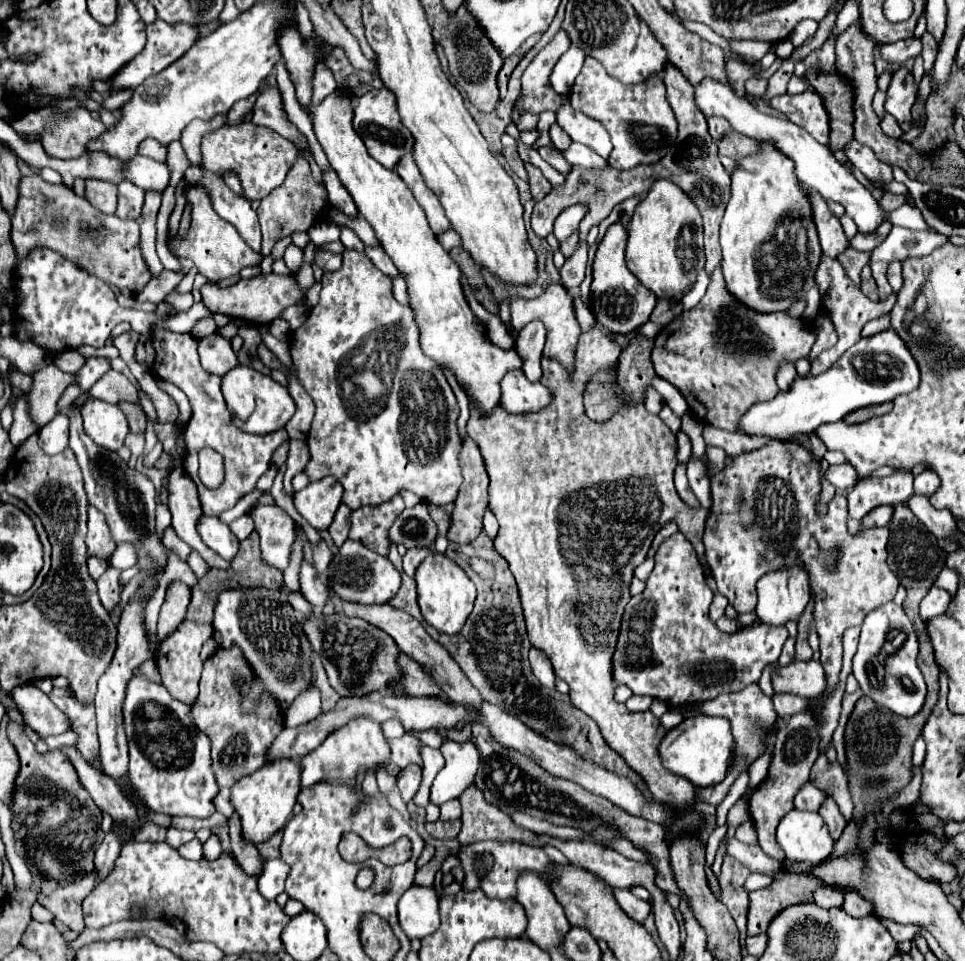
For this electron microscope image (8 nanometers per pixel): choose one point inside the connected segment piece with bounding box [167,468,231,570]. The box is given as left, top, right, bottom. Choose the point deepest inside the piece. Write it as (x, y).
(183, 502)

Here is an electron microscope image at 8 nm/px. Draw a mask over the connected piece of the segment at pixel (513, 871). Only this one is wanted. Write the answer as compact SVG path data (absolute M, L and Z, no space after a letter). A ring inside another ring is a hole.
M485 840L485 842L477 842L471 846L461 846L457 856L461 862L461 868L465 872L465 880L463 880L463 890L475 890L475 886L479 886L481 882L475 880L475 872L473 872L473 856L477 852L491 852L495 858L495 864L491 868L491 898L497 900L507 900L507 898L515 898L515 880L517 874L521 870L537 870L537 872L547 872L547 866L551 864L551 860L545 856L543 850L535 848L535 846L527 846L527 844L517 844L517 842L493 842L493 840Z

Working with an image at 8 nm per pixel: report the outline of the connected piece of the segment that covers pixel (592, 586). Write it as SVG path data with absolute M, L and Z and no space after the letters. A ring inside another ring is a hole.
M595 328L579 336L577 350L583 350L583 358L579 354L577 370L571 378L567 378L567 372L557 362L542 358L543 374L540 381L551 392L551 404L535 414L513 416L503 412L499 406L495 414L479 418L471 406L467 434L477 442L485 460L491 480L489 506L499 520L495 548L509 562L509 568L517 580L531 646L543 650L549 656L555 676L569 684L571 702L597 722L605 742L625 760L633 772L645 780L653 800L673 810L673 820L665 826L667 846L679 836L697 836L703 842L701 832L705 820L695 808L693 784L685 778L679 778L677 774L671 774L663 768L663 764L659 764L657 746L665 734L665 728L649 710L629 712L625 704L617 702L613 696L613 652L621 630L623 608L629 602L629 582L633 578L633 570L645 560L653 536L665 522L675 518L679 532L689 538L695 552L699 554L701 564L707 566L701 538L709 512L687 506L675 492L673 470L677 466L677 442L673 432L657 414L649 414L643 404L633 402L627 402L605 422L593 422L585 413L583 389L597 372L615 370L621 346L601 328Z

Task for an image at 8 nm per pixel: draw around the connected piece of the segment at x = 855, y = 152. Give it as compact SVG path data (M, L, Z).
M851 140L851 142L843 148L843 152L845 152L845 156L853 162L853 166L859 168L869 180L881 180L881 182L893 180L891 166L879 162L879 160L875 158L875 154L873 154L867 146L863 146L863 144Z

